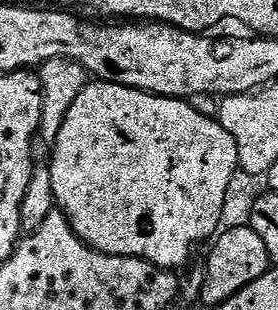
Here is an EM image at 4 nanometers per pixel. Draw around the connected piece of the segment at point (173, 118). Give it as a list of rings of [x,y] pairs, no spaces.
[[[98,80],[88,81],[77,100],[73,100],[53,149],[49,173],[55,204],[78,238],[93,250],[144,258],[172,272],[182,271],[192,261],[195,246],[216,237],[231,181],[239,170],[237,140],[225,132],[218,120],[201,116],[190,101],[162,98]]]

